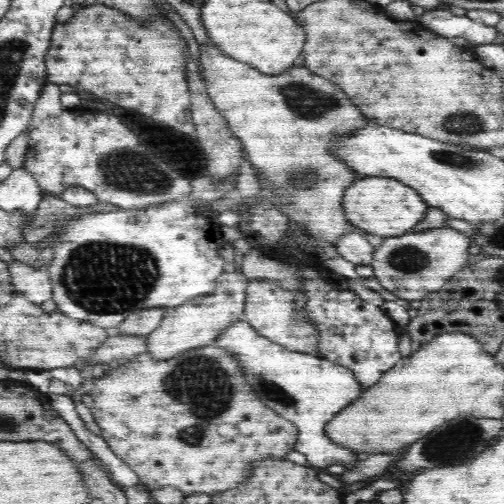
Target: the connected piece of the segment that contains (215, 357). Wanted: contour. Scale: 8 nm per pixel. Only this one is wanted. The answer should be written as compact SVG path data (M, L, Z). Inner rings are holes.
M215 345L194 348L191 351L182 352L170 360L153 360L146 352L138 354L130 359L125 365L119 365L117 369L110 370L107 375L96 380L94 388L88 393L93 400L91 414L101 429L101 438L108 443L109 448L121 458L136 475L139 480L147 485L147 490L152 491L164 486L177 488L185 495L192 493L206 493L211 495L215 492L237 487L244 483L252 472L252 464L260 459L285 459L290 450L295 450L293 444L296 440L296 428L293 423L286 420L280 413L268 408L264 402L256 396L252 387L247 384L247 379L240 371L239 363L232 358L229 352L217 348Z

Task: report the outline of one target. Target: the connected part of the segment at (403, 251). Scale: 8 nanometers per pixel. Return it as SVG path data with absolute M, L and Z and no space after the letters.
M449 227L392 236L386 238L378 250L374 250L374 276L394 296L404 300L420 300L428 292L440 290L450 276L464 268L466 260L474 260L468 252L471 245L471 236Z

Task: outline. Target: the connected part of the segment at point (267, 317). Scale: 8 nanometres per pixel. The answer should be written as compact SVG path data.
M249 279L247 282L247 285L245 286L245 301L244 301L244 320L246 320L248 323L251 324L252 328L256 330L256 333L260 334L261 336L264 336L268 338L268 340L276 343L280 343L282 347L288 348L290 351L300 351L303 353L312 353L312 355L320 356L320 352L316 352L316 344L318 342L318 336L316 336L316 328L310 327L310 324L305 324L303 322L303 316L299 314L298 306L294 304L296 302L295 296L292 296L292 292L290 292L288 289L278 286L279 282L275 280L266 280L266 279Z

